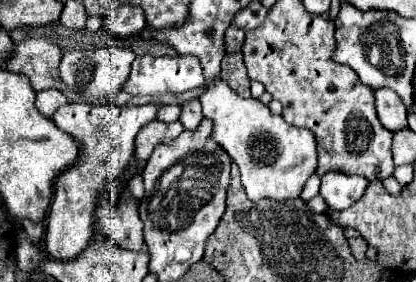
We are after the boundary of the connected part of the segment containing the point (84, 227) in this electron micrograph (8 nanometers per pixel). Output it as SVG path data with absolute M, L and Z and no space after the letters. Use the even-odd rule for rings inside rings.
M64 104L52 116L54 124L70 134L80 146L80 158L76 166L60 174L54 184L54 200L48 212L44 244L54 260L76 258L92 240L96 224L96 208L102 202L106 184L110 178L122 174L134 158L134 136L138 130L154 120L160 112L160 104L144 104L132 108L120 106L88 106L88 104Z

